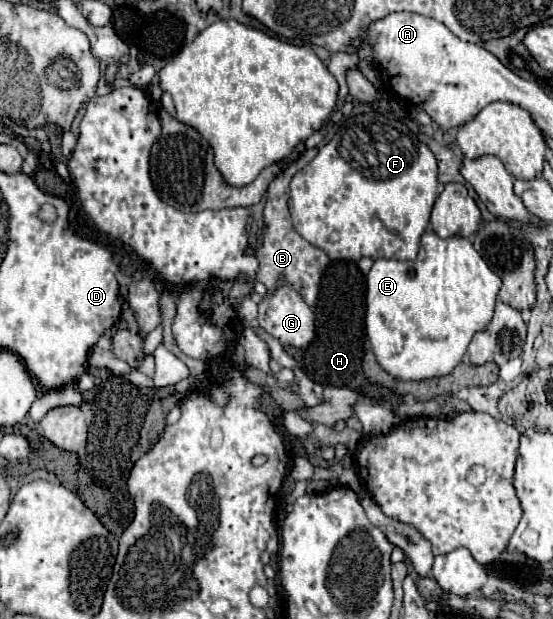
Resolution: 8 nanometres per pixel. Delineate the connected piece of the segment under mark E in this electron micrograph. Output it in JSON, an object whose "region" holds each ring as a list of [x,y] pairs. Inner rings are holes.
{"region":[[[425,231],[413,263],[375,259],[367,273],[365,327],[377,363],[401,381],[449,375],[463,361],[473,335],[487,329],[499,289],[499,277],[463,237],[439,239]]]}

